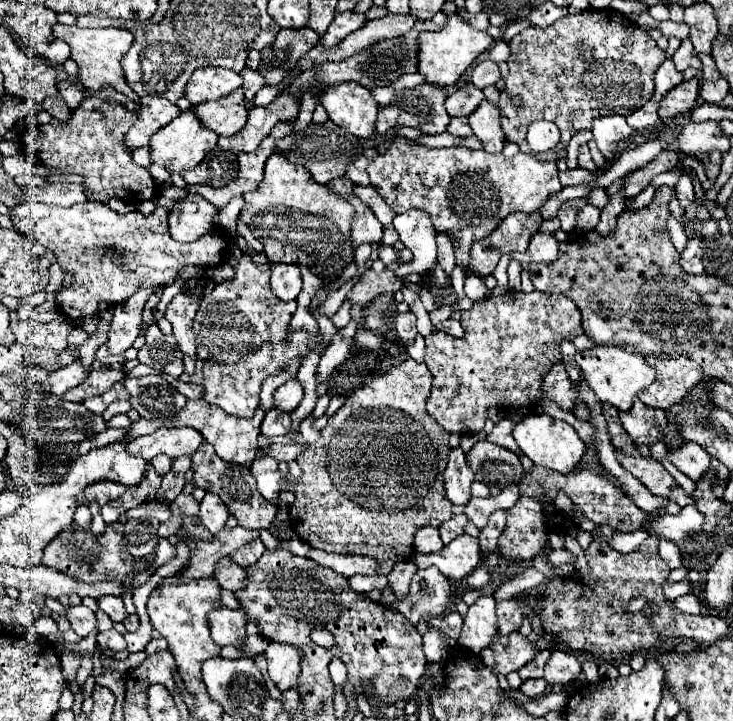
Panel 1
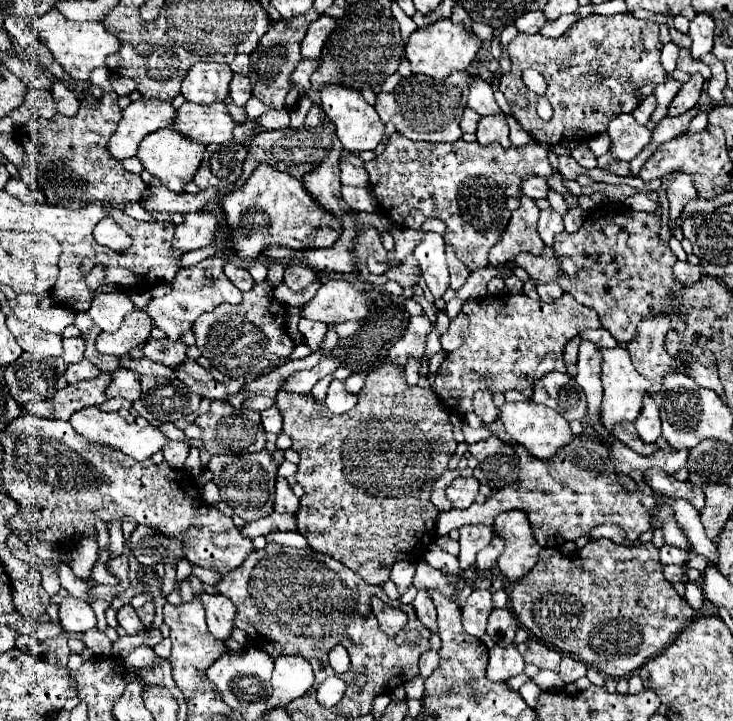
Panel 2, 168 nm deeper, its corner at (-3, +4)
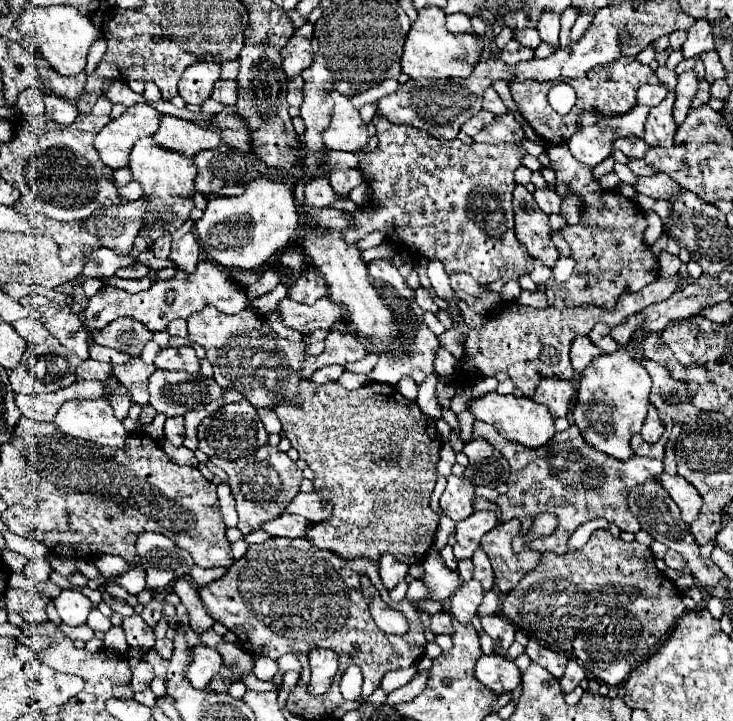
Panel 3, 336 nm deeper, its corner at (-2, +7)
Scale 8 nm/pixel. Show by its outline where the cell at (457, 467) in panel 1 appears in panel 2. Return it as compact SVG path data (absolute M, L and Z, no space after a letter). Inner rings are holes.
M459 477L445 489L445 497L453 503L453 509L467 509L475 501L477 493L479 493L479 481L475 477L467 479Z

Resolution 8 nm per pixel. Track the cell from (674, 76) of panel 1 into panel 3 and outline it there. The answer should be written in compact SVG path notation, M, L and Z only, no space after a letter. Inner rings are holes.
M668 92L668 96L650 110L648 122L646 122L646 134L644 142L650 146L668 146L674 140L676 134L676 122L672 118L672 104L674 104L674 92Z

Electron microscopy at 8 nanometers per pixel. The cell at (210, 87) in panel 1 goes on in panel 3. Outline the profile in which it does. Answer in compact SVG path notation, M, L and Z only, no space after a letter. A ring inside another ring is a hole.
M196 62L188 66L178 82L178 94L186 104L202 104L210 98L214 82L220 78L220 64L216 62Z

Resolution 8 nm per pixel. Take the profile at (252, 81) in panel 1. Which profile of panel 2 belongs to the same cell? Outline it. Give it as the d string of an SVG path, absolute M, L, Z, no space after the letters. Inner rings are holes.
M233 75L233 81L229 83L229 95L237 105L245 105L251 97L251 81L245 75Z

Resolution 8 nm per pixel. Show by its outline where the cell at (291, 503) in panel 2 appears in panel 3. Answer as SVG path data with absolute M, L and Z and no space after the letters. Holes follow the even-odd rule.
M298 492L292 502L286 506L286 512L288 514L298 514L298 516L304 516L306 520L312 520L312 522L322 522L330 516L332 512L332 506L318 494L304 494L304 492Z

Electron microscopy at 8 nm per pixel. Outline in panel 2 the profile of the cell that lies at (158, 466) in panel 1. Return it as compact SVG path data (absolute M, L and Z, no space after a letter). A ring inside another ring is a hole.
M169 441L167 447L163 449L163 455L165 455L165 461L175 467L175 469L181 469L187 455L189 455L189 445L187 443L181 443L181 441Z

